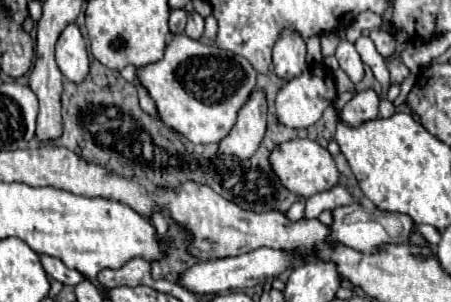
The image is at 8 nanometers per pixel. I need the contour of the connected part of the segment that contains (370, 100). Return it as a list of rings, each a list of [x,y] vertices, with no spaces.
[[[369,89],[355,93],[355,97],[339,111],[339,121],[349,127],[359,127],[367,119],[377,117],[377,107],[379,107],[379,97],[375,91]]]

